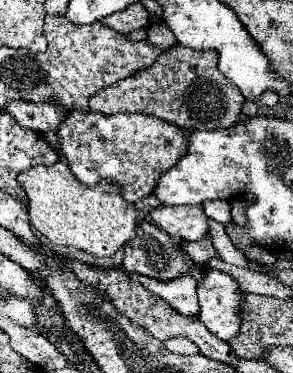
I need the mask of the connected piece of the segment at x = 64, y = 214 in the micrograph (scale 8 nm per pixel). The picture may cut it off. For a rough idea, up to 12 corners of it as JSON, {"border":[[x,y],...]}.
{"border":[[64,160],[18,176],[46,240],[114,256],[140,210]]}

